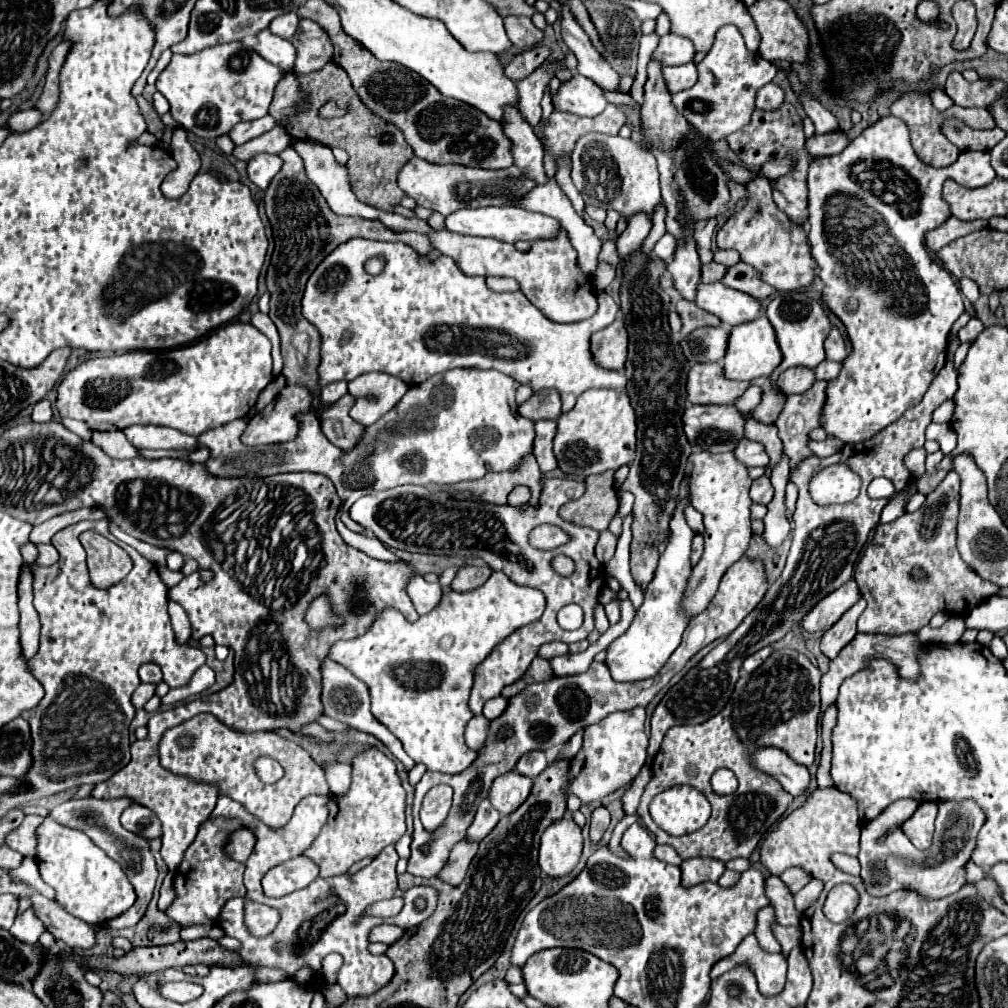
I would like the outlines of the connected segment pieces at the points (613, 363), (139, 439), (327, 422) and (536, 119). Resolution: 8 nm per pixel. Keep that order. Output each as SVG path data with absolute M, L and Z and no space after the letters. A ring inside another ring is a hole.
M616 319L606 329L594 333L590 339L594 363L604 369L622 371L626 363L626 349L628 349L628 333L622 319Z
M132 425L124 431L130 443L138 449L196 449L196 437L182 435L170 427Z
M344 395L336 405L328 407L322 413L322 433L328 437L328 441L332 445L336 445L344 453L352 451L360 443L364 429L366 429L362 423L356 423L348 415L350 405L353 404L354 397Z
M546 65L546 67L538 67L532 75L528 75L526 79L518 81L518 111L522 113L524 121L532 127L536 127L540 123L540 101L542 101L542 93L550 81L550 77L554 75L554 69L558 65Z

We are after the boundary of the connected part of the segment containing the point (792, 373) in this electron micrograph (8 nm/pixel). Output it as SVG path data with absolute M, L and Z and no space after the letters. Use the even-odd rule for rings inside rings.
M790 367L778 377L778 387L782 393L804 393L814 383L814 371L808 367Z

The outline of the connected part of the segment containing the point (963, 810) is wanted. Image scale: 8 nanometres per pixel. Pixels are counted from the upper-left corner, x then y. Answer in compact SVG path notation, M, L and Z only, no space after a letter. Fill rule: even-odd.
M898 799L896 803L888 805L878 817L864 823L858 861L862 865L862 879L870 895L884 897L900 889L908 889L908 891L916 889L922 895L926 895L926 899L936 901L936 899L952 895L964 885L966 879L964 879L962 867L970 859L984 815L982 815L982 809L970 801L966 803L946 801L939 802L938 805L940 805L938 817L936 817L938 831L934 831L934 843L928 851L916 851L916 847L910 843L910 839L902 831L902 823L916 809L916 801L912 799ZM924 875L928 875L928 881L924 881L926 879ZM926 883L928 883L928 889L924 889Z

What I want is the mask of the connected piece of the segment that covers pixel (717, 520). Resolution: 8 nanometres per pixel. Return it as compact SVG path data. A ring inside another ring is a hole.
M700 451L690 455L694 465L690 479L690 503L704 517L704 553L700 561L692 567L688 577L688 585L682 597L682 609L692 619L700 615L710 601L714 599L720 579L730 565L734 565L746 551L752 531L750 531L750 505L752 499L748 495L752 479L742 463L734 459L732 453L710 453Z

